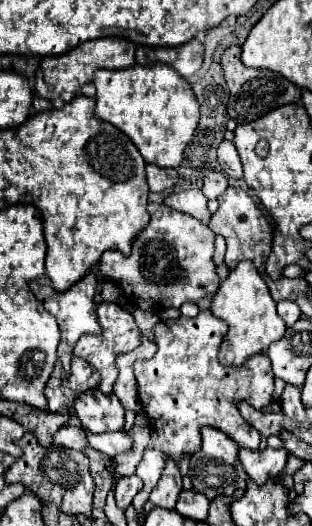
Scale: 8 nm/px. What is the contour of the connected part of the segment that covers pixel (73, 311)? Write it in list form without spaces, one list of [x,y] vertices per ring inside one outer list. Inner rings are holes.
[[[88,272],[80,282],[76,282],[72,288],[68,288],[66,292],[58,292],[52,286],[40,286],[38,288],[38,300],[44,304],[44,308],[56,318],[62,338],[58,344],[58,356],[72,356],[72,350],[76,346],[76,340],[84,334],[84,332],[100,332],[100,324],[94,312],[94,296],[96,296],[96,274]]]

